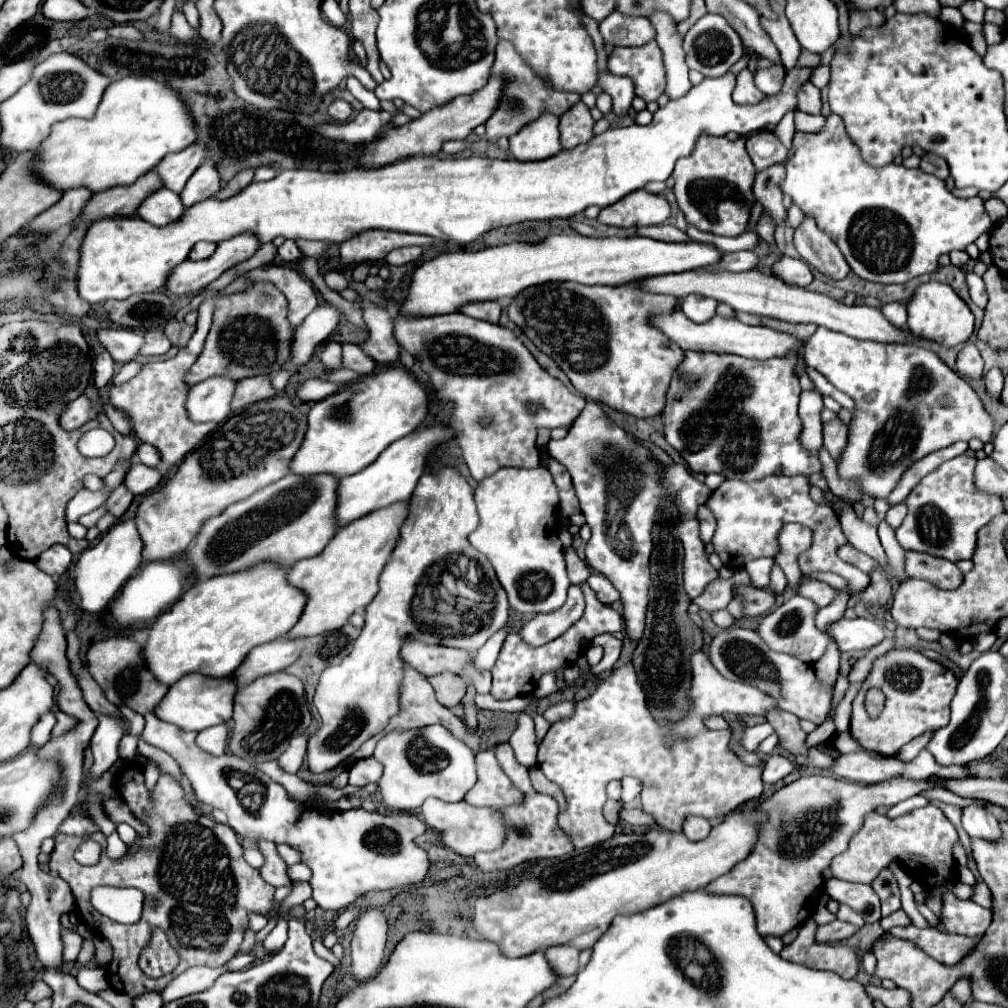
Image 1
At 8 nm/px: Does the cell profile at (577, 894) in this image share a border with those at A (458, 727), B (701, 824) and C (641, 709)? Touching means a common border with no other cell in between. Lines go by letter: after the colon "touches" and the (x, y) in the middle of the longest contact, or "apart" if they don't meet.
A: apart
B: touches (701, 838)
C: touches (738, 808)

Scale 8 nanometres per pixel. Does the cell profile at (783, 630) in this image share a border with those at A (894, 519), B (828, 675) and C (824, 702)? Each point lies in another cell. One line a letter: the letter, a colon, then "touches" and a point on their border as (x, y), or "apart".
A: apart
B: touches (825, 649)
C: touches (781, 651)

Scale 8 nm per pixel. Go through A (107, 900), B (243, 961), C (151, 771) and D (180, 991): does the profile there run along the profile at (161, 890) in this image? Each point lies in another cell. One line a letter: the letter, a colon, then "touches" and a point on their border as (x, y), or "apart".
A: touches (109, 917)
B: touches (232, 957)
C: touches (146, 785)
D: touches (189, 968)

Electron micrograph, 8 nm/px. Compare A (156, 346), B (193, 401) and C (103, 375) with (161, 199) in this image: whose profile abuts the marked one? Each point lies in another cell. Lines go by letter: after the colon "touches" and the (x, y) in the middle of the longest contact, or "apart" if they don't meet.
A: apart
B: apart
C: apart

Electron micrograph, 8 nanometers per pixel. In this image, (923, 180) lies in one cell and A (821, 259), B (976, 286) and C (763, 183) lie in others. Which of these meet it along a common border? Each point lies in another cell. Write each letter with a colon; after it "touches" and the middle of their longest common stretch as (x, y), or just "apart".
A: touches (831, 239)
B: apart
C: touches (782, 180)

